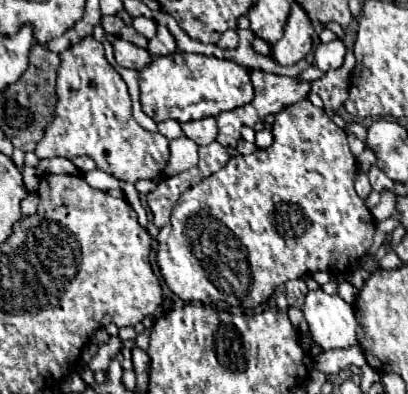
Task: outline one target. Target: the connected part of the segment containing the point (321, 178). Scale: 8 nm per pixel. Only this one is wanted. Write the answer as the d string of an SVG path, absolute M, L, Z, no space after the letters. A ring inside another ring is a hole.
M307 98L303 102L297 102L295 106L289 106L287 110L281 110L275 116L275 124L273 124L271 132L275 136L275 142L269 148L255 150L249 156L231 158L227 162L227 166L223 166L223 170L211 174L211 178L205 178L203 182L199 182L199 186L193 186L191 190L183 192L179 202L175 204L175 210L171 212L171 222L165 228L161 228L161 232L157 236L157 242L159 242L157 264L159 264L161 276L163 276L165 284L169 286L169 290L173 294L177 294L181 300L201 302L201 304L213 304L213 302L223 300L231 306L255 308L255 306L261 306L263 302L267 302L269 296L273 294L273 290L281 284L285 284L287 280L303 278L305 274L313 274L319 270L329 272L329 274L347 274L347 270L355 268L359 258L371 248L373 234L375 234L375 218L371 216L365 202L355 194L353 182L357 176L357 162L355 162L353 154L349 152L345 132L333 124L333 120L325 114L323 108L315 108Z

